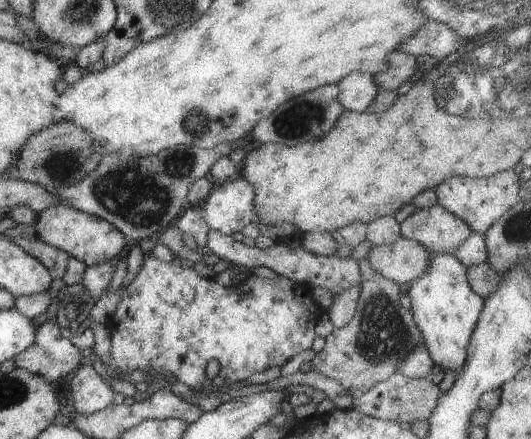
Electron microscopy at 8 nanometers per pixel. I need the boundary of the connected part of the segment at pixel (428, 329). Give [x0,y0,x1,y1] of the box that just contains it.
[408,252,484,373]

